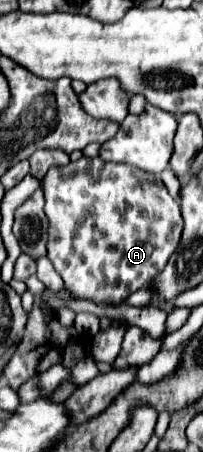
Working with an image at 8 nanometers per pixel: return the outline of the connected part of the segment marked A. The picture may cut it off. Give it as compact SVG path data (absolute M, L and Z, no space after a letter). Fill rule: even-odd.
M81 158L63 168L51 168L43 178L45 214L49 218L49 254L65 288L81 300L119 304L135 290L147 286L175 252L183 218L179 202L169 196L165 184L157 174L149 174L125 164L103 162L101 158Z

